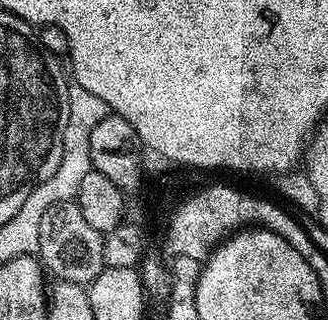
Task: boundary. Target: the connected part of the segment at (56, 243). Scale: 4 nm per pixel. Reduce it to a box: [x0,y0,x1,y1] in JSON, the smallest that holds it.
[37,201,105,287]

